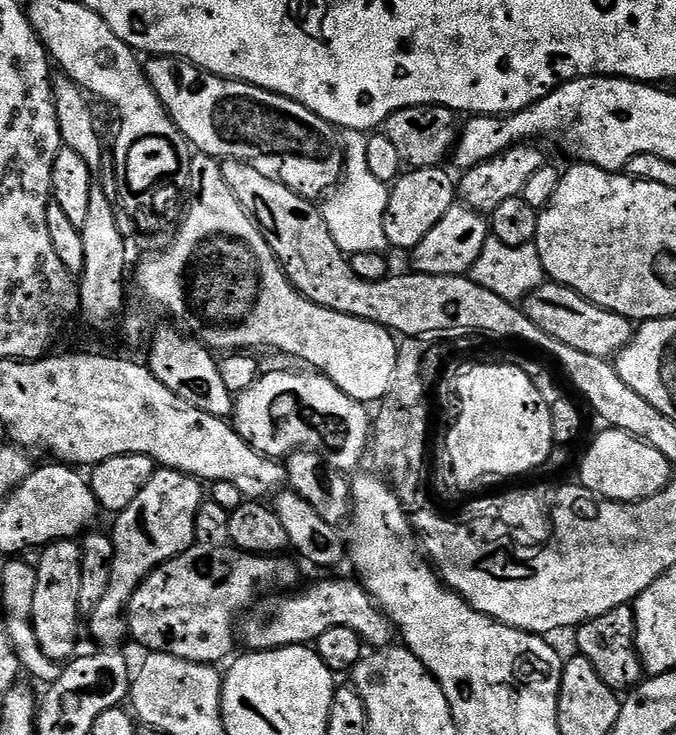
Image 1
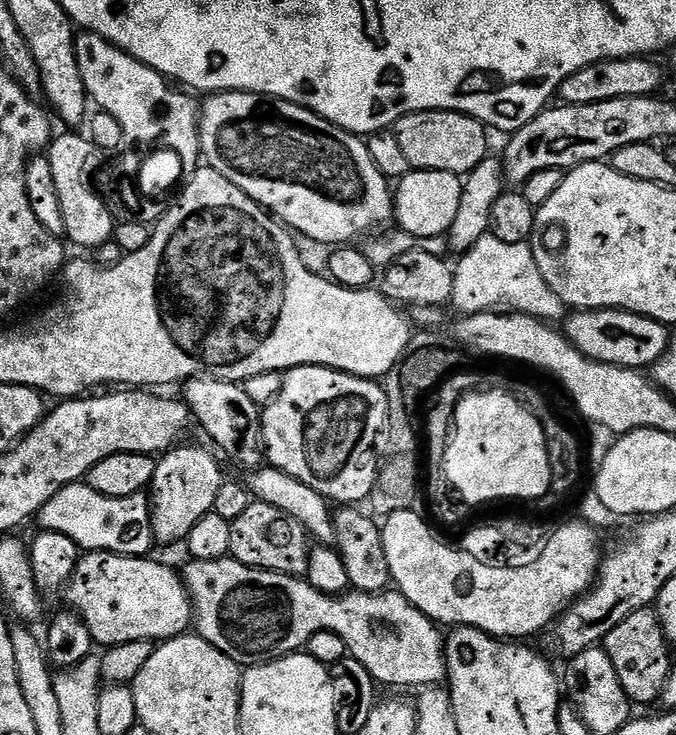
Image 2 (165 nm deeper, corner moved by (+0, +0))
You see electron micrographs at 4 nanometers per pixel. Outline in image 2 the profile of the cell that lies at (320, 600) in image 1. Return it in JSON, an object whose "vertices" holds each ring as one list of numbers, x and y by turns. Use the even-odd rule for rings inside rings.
{"vertices":[[231,558,222,560,193,560,182,568,184,588,192,602,195,635,210,646,222,650,226,658,241,666,268,664,283,656,299,652,314,634,333,632,346,642,348,656,362,658,377,685,393,684,396,688,423,690,445,683,448,667,444,661,445,637,435,620,415,608,399,590,358,592,349,590,339,596,319,592,307,579,251,568]]}

